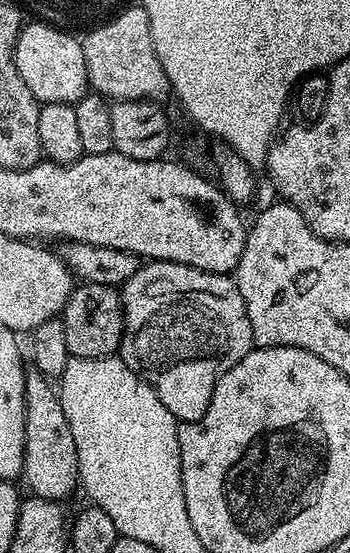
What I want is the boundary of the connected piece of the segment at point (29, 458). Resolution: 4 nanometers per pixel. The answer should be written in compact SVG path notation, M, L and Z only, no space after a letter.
M28 371L27 377L25 378L25 394L23 397L25 398L25 450L23 451L22 479L24 481L27 480L28 486L31 487L31 489L29 489L30 495L40 496L46 500L57 500L60 502L66 501L66 496L69 495L70 492L74 490L74 488L78 489L80 487L79 463L77 462L77 442L73 442L73 430L69 430L69 418L65 418L65 410L59 401L59 394L56 385L39 371Z

